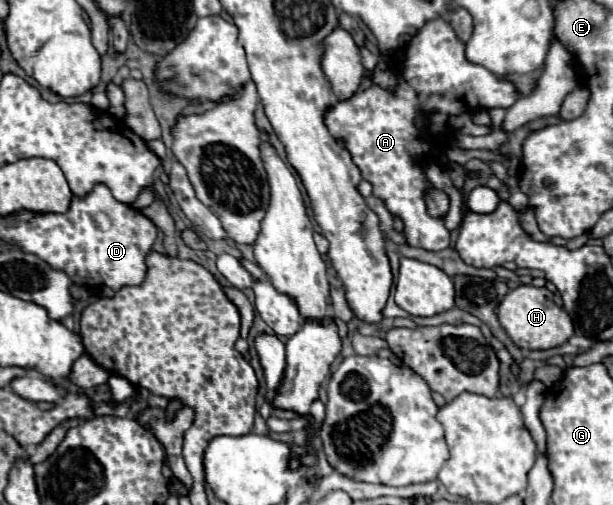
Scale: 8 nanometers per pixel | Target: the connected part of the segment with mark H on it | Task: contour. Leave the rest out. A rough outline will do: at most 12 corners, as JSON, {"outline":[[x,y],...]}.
{"outline":[[519,285],[497,309],[521,349],[573,335],[569,313],[545,287]]}

